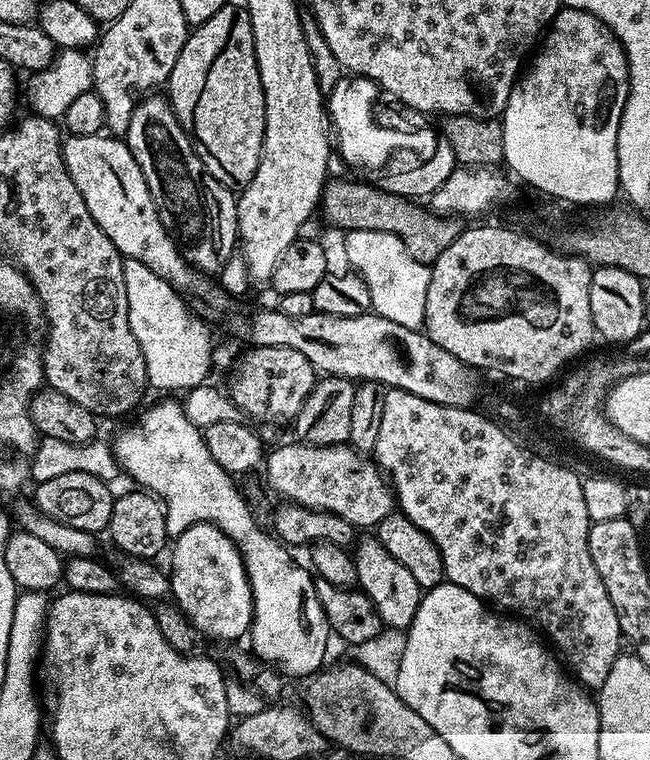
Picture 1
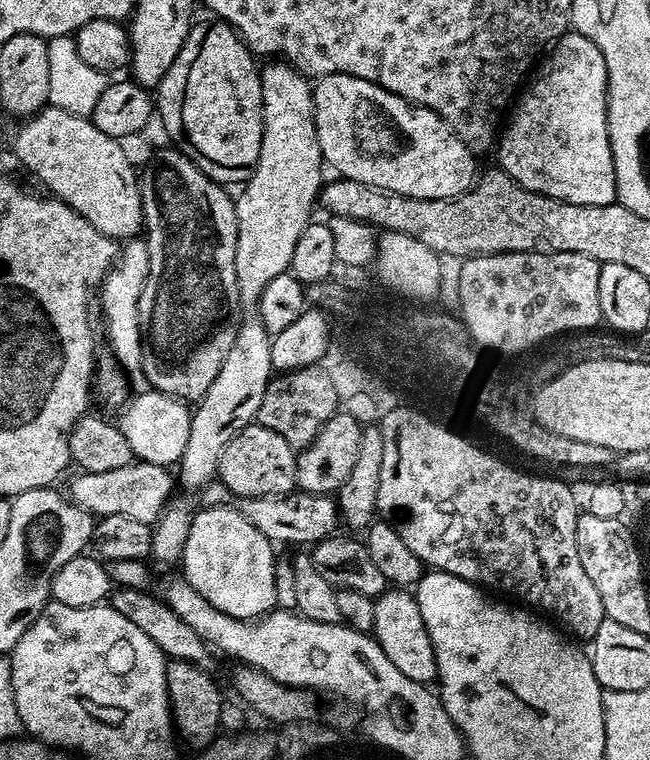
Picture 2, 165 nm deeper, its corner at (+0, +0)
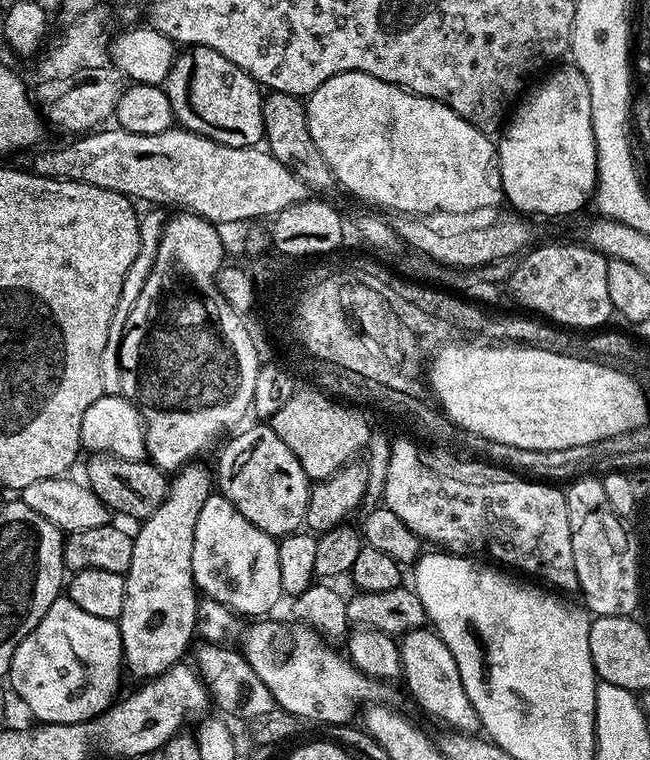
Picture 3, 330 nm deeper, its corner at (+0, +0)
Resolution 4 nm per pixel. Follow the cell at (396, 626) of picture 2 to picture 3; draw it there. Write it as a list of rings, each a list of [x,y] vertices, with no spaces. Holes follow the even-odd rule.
[[[431,627],[416,628],[399,637],[400,661],[402,662],[402,680],[408,683],[414,699],[421,708],[436,720],[441,720],[445,729],[472,734],[480,728],[480,719],[466,698],[466,690],[462,686],[462,674],[458,674],[458,662],[454,662],[454,654],[450,654],[450,646],[442,642],[442,638]]]

